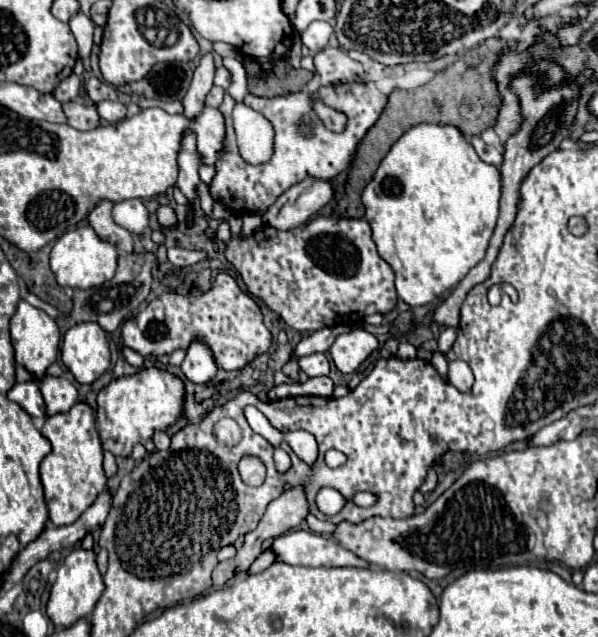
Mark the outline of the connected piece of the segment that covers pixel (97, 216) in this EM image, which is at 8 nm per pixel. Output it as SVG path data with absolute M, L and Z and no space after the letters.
M100 200L100 204L90 212L88 222L104 242L114 244L122 252L132 252L132 234L114 222L110 200Z

